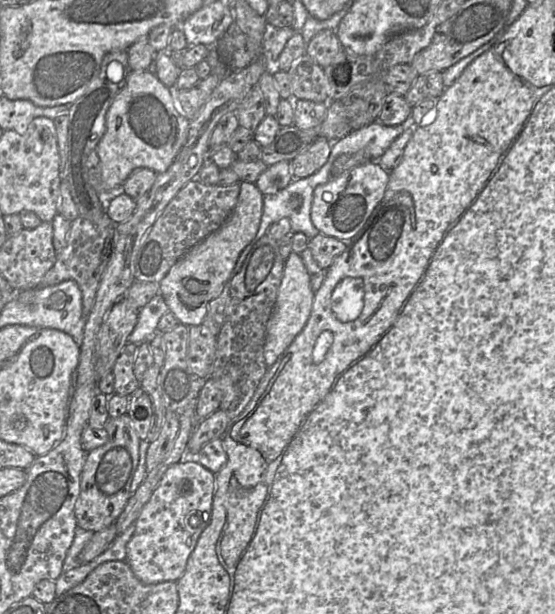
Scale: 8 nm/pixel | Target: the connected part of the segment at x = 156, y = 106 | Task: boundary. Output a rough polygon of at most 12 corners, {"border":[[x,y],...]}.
{"border":[[131,70],[96,147],[101,192],[165,172],[190,121],[174,89]]}

